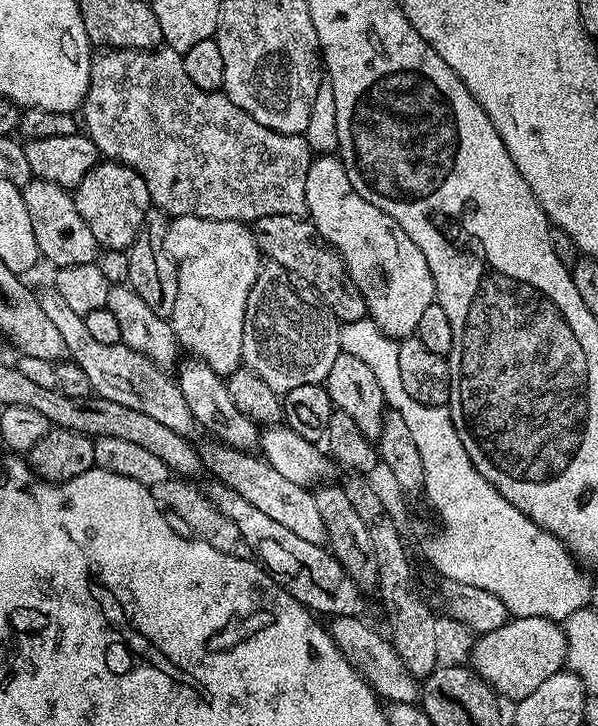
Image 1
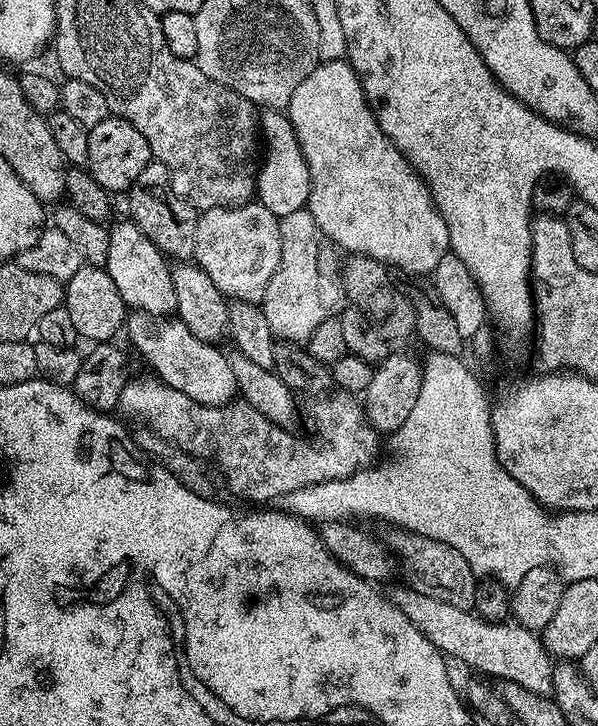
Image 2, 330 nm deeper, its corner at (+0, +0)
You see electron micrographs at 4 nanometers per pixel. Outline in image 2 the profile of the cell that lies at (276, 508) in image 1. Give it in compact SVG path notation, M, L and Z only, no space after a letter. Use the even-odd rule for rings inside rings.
M410 586L403 587L390 592L392 604L398 606L398 610L402 610L402 614L406 614L406 618L410 618L410 622L414 622L414 626L418 626L445 657L461 660L466 667L476 671L473 673L488 678L497 676L497 681L517 684L539 696L551 693L554 660L537 633L515 622L491 624L489 620L480 619L475 611L459 609L448 602L438 602L438 598L430 598L430 594L418 594L418 590Z

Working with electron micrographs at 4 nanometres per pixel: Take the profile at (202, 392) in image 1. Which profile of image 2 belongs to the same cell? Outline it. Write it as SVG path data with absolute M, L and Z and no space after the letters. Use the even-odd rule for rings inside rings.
M124 218L121 224L115 224L110 228L110 254L106 267L110 278L114 278L114 286L118 286L118 294L122 294L129 309L151 316L172 316L176 310L176 295L169 257L146 238L131 219Z

